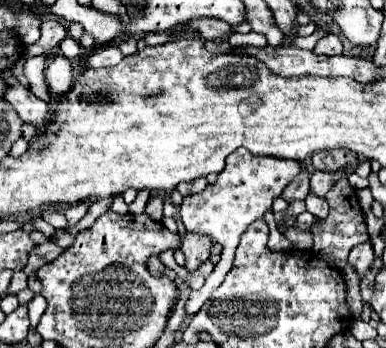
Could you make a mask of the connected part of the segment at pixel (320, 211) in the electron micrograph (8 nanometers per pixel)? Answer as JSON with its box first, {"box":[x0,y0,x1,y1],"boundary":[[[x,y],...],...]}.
{"box":[306,192,328,218],"boundary":[[[310,192],[308,198],[306,198],[306,210],[308,210],[310,214],[314,214],[316,218],[326,218],[326,216],[328,216],[326,198],[320,198],[320,196],[316,196],[314,192]]]}

